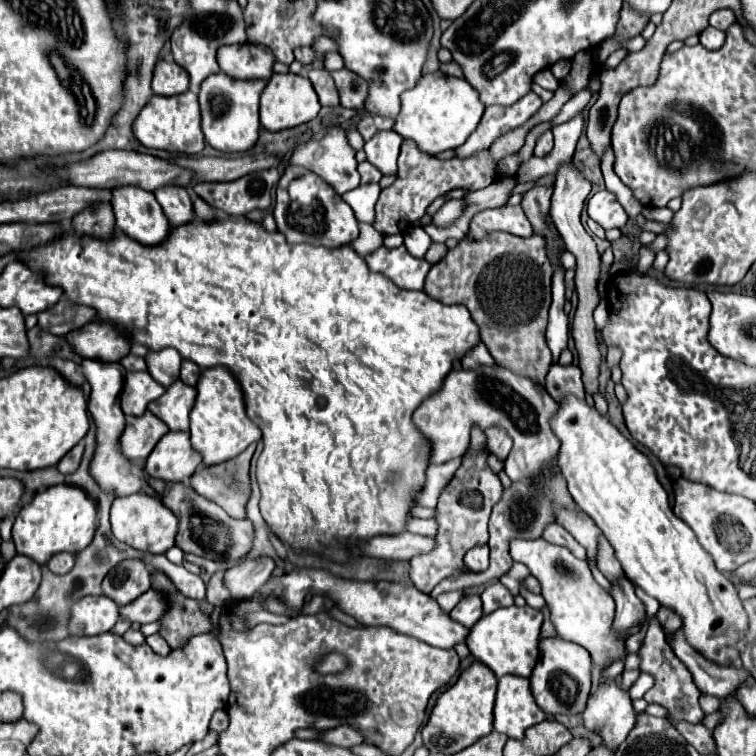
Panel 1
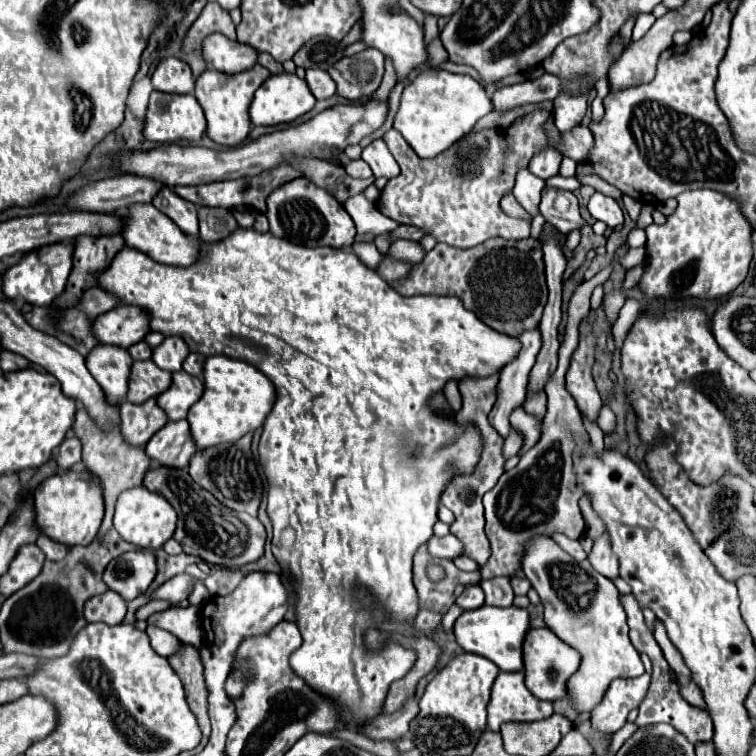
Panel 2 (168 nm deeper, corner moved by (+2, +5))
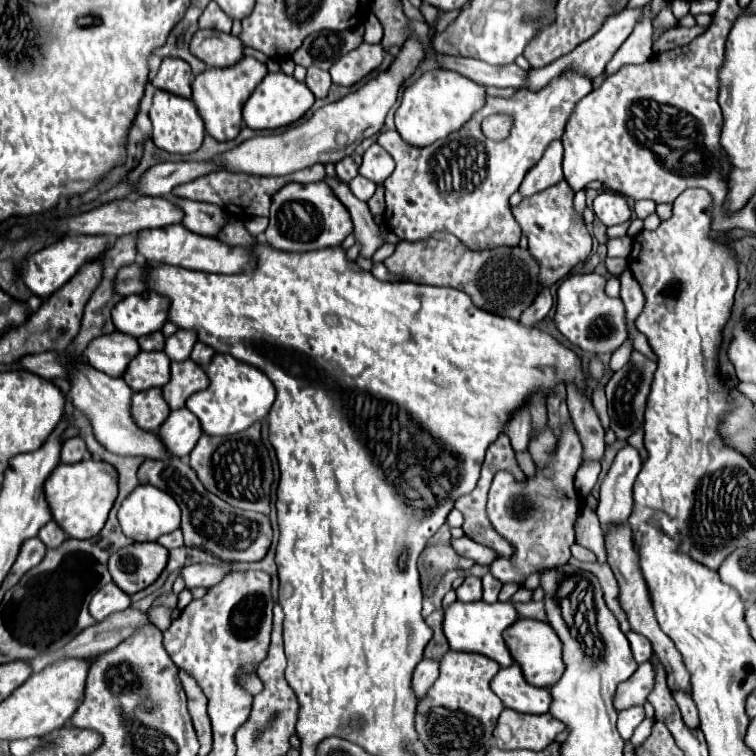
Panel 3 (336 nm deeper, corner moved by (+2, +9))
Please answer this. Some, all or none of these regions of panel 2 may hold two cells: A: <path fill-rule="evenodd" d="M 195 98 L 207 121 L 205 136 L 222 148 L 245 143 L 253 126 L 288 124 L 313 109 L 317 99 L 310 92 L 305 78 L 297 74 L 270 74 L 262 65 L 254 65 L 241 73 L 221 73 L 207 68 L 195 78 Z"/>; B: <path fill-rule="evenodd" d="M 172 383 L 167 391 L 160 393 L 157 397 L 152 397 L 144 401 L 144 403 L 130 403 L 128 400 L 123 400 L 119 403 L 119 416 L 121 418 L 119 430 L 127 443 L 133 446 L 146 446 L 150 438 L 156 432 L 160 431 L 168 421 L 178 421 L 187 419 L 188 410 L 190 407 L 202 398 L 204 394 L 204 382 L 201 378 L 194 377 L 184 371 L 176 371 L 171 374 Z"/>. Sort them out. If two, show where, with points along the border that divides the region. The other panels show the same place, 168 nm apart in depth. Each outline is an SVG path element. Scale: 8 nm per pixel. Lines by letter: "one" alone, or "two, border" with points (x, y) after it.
A: two, border (270, 74), (259, 85), (249, 103), (247, 115), (253, 125)
B: two, border (157, 397), (157, 404), (169, 420)

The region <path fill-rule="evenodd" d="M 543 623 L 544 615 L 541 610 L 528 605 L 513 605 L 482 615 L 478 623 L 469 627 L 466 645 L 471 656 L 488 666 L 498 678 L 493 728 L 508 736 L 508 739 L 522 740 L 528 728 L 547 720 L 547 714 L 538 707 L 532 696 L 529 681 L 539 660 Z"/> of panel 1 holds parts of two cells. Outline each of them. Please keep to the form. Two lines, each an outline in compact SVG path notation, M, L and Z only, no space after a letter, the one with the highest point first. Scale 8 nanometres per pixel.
M513 605L499 608L491 614L482 615L478 623L469 627L466 645L471 656L474 656L476 661L488 666L497 678L512 674L530 679L539 660L539 643L543 623L542 611L532 608L532 606L518 607Z
M506 674L497 681L494 731L508 739L522 740L526 730L547 720L532 696L529 678Z

